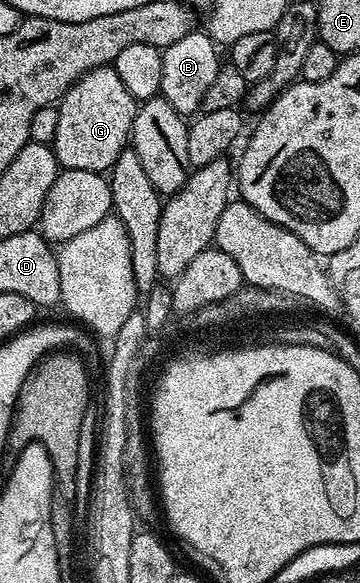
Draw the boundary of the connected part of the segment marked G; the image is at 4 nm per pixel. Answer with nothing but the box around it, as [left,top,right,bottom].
[51,65,139,171]

